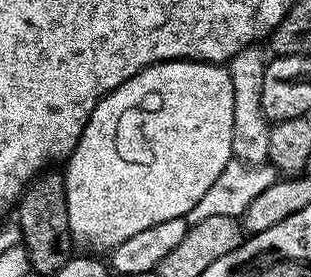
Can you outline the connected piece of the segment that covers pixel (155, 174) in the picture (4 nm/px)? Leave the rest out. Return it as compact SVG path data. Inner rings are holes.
M172 59L169 63L153 63L136 77L124 81L112 93L108 93L92 109L92 117L88 117L88 125L84 125L84 133L80 133L80 141L76 149L64 163L66 180L66 200L68 201L68 225L71 236L79 244L87 243L90 247L99 247L103 253L109 252L116 245L128 241L135 233L144 229L152 229L152 225L160 225L160 221L172 221L186 217L189 211L204 193L216 182L216 177L224 172L224 167L232 159L232 77L229 66L220 63L201 63L199 59Z

